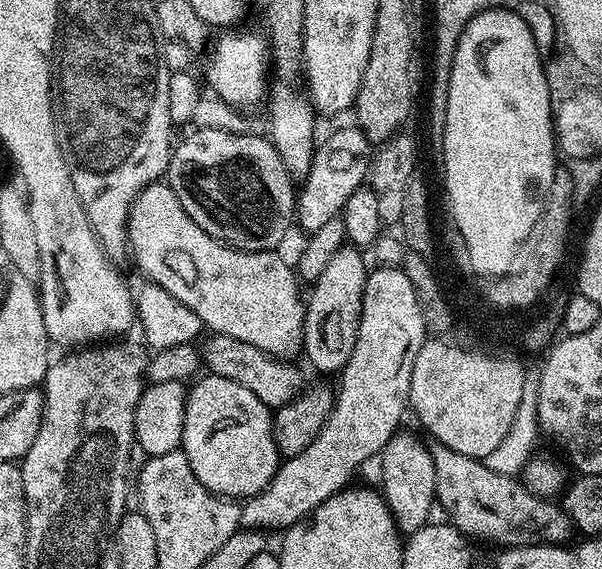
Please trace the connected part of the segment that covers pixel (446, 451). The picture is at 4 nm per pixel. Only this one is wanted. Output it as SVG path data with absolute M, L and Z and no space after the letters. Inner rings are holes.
M433 442L430 447L434 457L434 473L436 474L436 503L444 506L444 511L452 526L459 529L469 540L485 539L488 543L497 543L497 548L505 547L538 547L541 545L564 545L573 538L574 528L570 517L563 506L554 504L547 498L536 495L524 486L519 478L494 473L484 464L483 459L466 457L462 453L454 453L446 445Z

